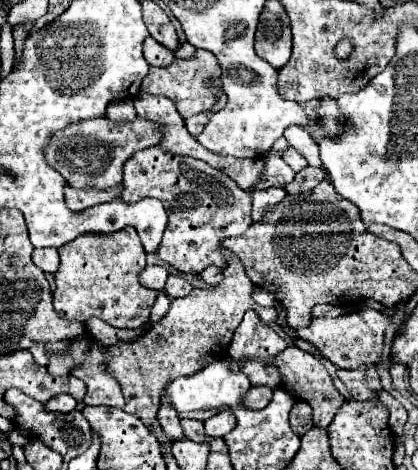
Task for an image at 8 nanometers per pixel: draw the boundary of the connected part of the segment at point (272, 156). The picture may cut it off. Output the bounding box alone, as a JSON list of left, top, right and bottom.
[254,138,294,190]

